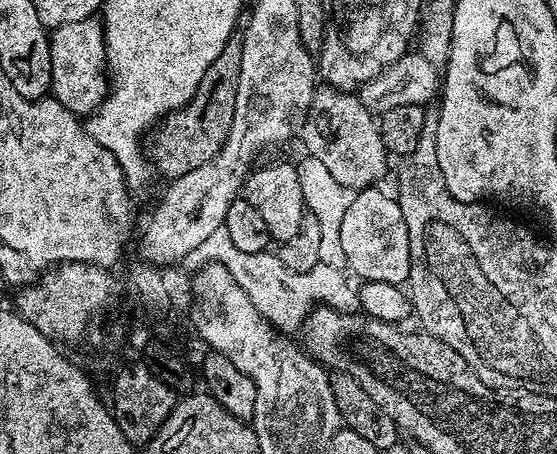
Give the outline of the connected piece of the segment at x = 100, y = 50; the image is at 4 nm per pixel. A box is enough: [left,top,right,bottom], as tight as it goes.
[50,19,110,115]

